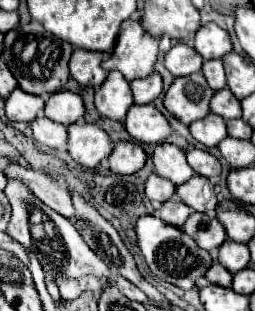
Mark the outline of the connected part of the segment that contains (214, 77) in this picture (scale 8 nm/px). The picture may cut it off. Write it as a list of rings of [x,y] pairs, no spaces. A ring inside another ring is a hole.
[[[221,59],[205,61],[201,71],[203,71],[207,83],[213,87],[213,91],[219,91],[219,89],[225,87],[225,71],[223,71],[223,63],[221,63]]]

